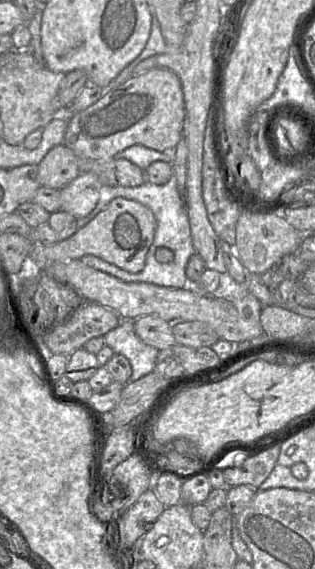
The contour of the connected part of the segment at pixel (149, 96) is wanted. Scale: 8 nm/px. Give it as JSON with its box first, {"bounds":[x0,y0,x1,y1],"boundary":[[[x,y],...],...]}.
{"bounds":[64,68,184,159],"boundary":[[[154,68],[131,77],[83,111],[70,113],[64,144],[77,158],[110,159],[132,145],[172,152],[182,138],[184,96],[179,77],[166,68]]]}

